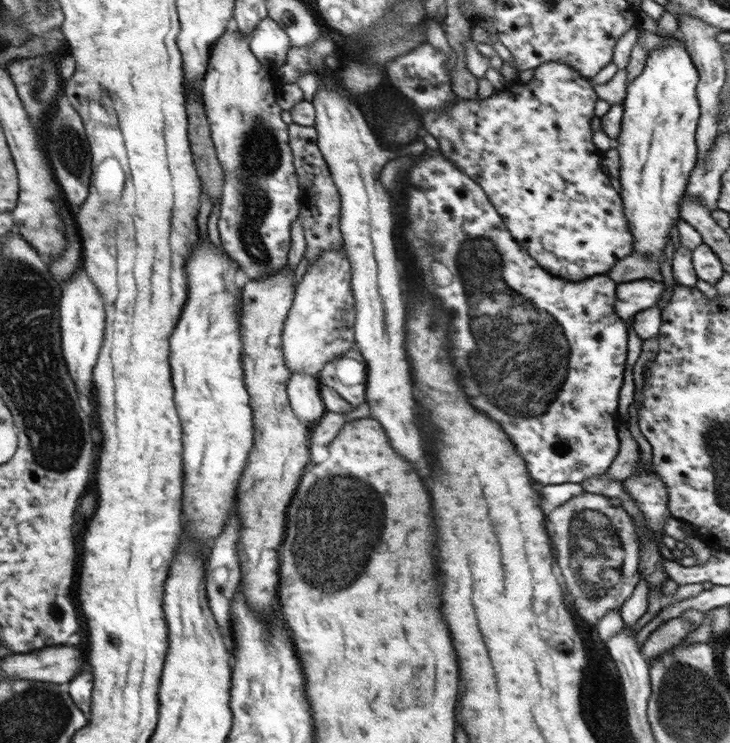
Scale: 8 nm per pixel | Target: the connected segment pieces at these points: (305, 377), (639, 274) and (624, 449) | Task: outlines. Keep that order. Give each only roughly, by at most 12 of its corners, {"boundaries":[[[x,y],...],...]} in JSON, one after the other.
{"boundaries":[[[294,372],[289,403],[304,423],[319,421],[325,404],[316,375]],[[632,252],[607,270],[618,286],[662,284],[660,262]],[[626,425],[607,476],[624,480],[634,472],[640,449]]]}

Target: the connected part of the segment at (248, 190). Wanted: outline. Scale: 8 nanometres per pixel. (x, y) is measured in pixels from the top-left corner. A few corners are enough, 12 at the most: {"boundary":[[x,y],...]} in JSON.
{"boundary":[[229,27],[201,98],[218,230],[250,280],[287,265],[300,184],[276,70]]}

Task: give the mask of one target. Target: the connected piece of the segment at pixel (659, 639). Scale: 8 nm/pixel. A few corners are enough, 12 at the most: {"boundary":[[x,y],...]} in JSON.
{"boundary":[[692,621],[661,624],[642,649],[648,666],[694,631]]}

